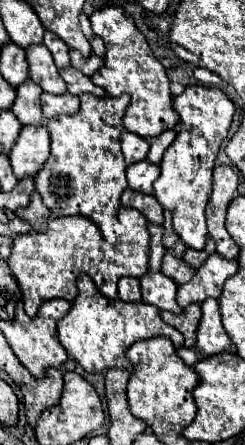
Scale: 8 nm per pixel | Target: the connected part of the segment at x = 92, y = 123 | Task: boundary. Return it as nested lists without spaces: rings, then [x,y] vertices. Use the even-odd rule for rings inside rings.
[[[79,96],[81,108],[75,116],[57,116],[47,122],[51,136],[51,154],[43,168],[35,174],[35,190],[53,216],[85,216],[91,218],[107,242],[117,242],[115,226],[121,208],[119,196],[127,188],[125,158],[121,152],[123,114],[129,96]]]

